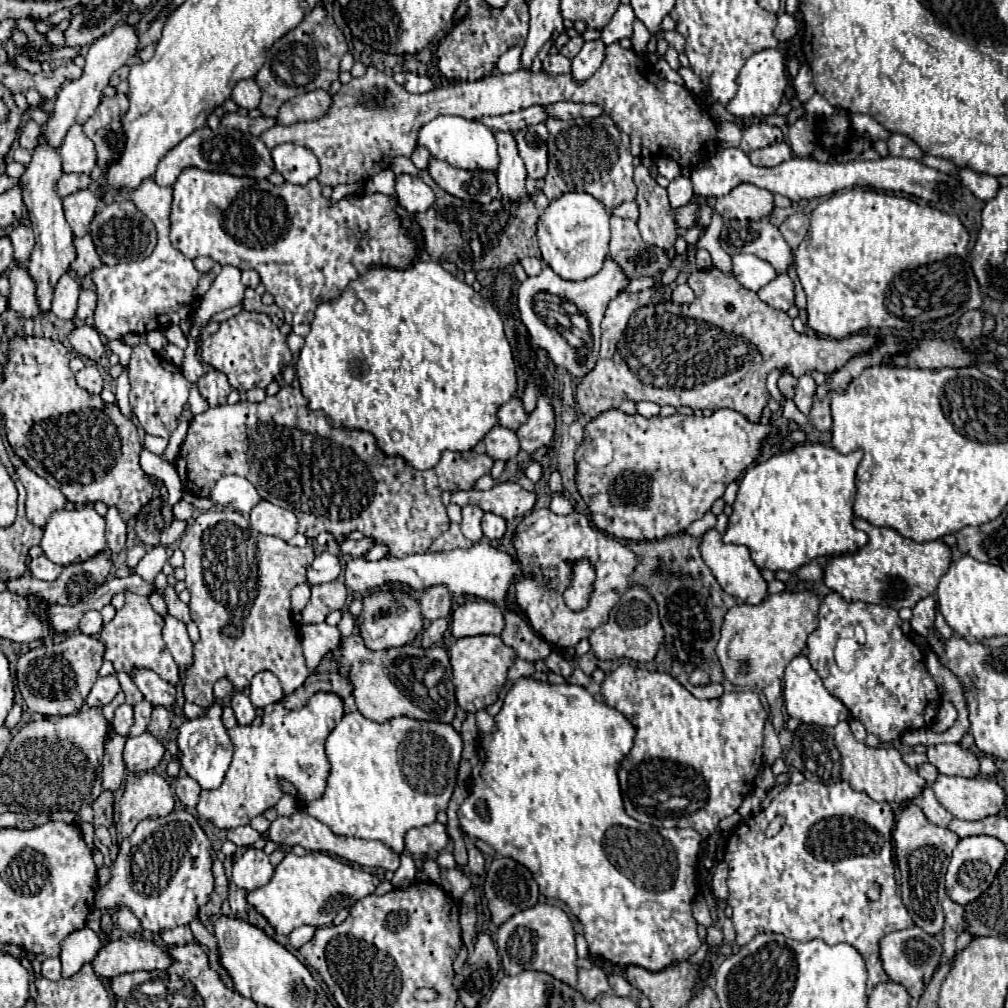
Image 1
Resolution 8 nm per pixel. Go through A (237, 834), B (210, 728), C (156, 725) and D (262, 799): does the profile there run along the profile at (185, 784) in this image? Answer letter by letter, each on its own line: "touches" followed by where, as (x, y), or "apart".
A: apart
B: touches (194, 779)
C: apart
D: touches (198, 800)

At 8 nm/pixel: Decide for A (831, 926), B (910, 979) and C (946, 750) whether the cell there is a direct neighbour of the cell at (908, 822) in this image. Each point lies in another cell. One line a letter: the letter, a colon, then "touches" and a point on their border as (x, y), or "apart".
A: touches (892, 839)
B: touches (923, 930)
C: apart

